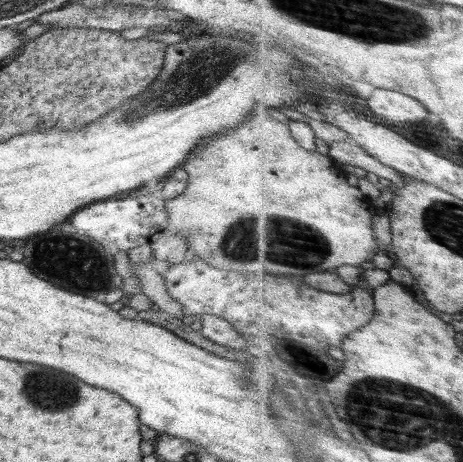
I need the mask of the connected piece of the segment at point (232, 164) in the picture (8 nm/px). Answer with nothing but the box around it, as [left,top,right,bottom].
[165,114,377,276]

